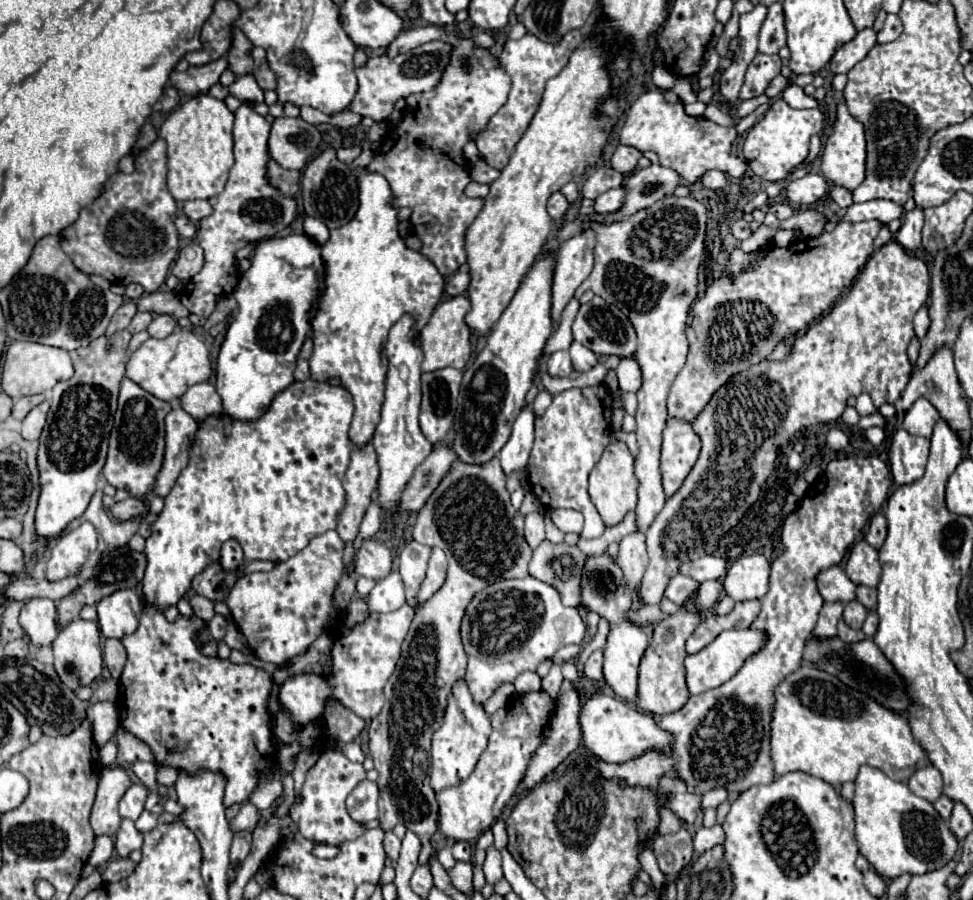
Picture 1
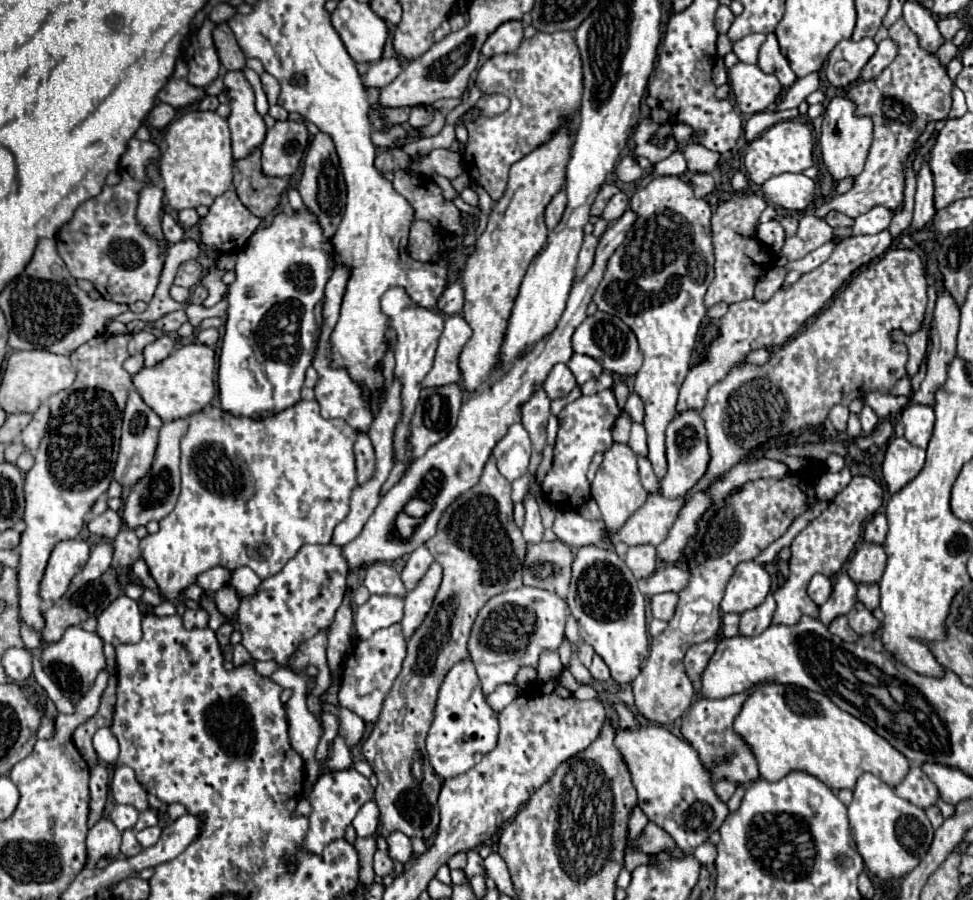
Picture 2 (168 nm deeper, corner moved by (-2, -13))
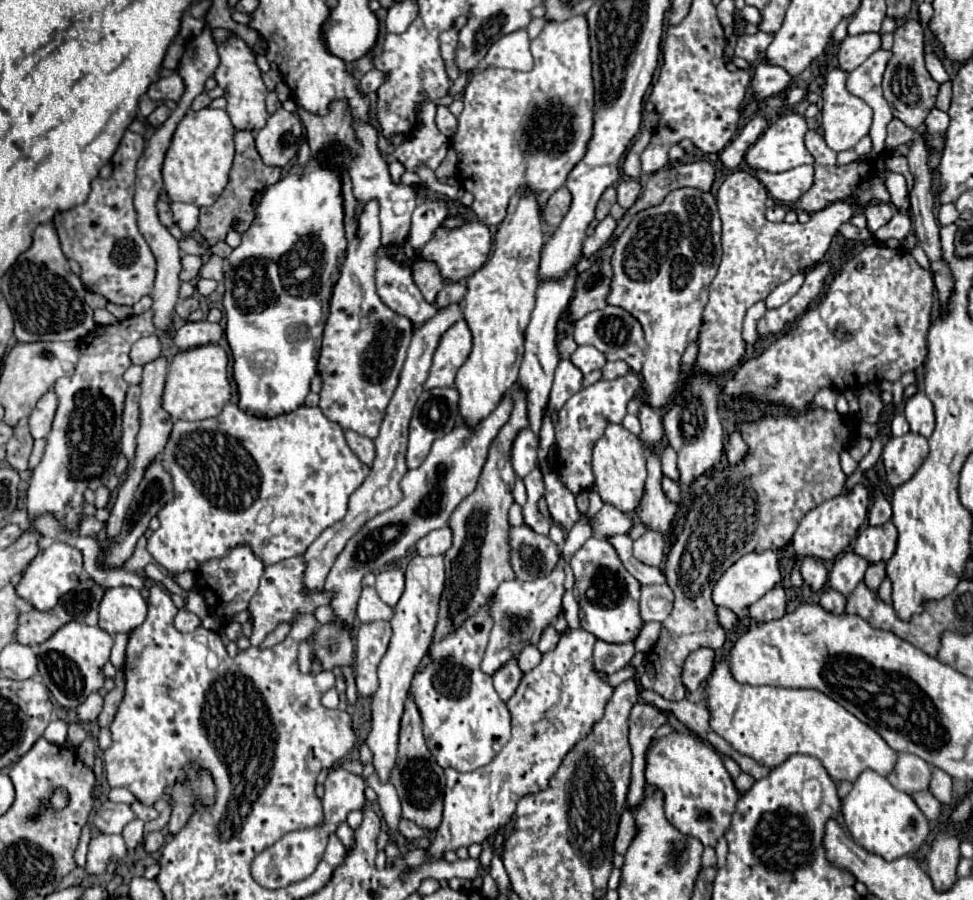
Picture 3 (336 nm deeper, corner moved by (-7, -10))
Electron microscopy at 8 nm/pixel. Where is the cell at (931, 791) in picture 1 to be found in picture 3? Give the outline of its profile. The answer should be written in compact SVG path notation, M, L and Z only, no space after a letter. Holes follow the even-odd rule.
M899 753L897 767L889 775L889 781L895 789L903 793L917 793L917 791L929 791L931 783L931 767L917 755Z

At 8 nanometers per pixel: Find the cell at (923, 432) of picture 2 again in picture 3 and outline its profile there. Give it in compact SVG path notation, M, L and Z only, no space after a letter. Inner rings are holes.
M917 391L905 403L905 417L911 425L911 433L931 437L931 433L935 429L935 409L923 391Z

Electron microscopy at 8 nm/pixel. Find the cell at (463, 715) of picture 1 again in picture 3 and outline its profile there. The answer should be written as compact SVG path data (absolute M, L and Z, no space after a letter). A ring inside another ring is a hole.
M491 603L481 607L475 617L469 617L463 623L463 627L459 627L455 633L447 635L441 643L431 645L429 655L433 661L423 671L415 673L415 677L411 681L409 691L413 693L419 713L423 717L423 733L425 733L427 749L431 751L431 755L437 759L437 763L443 769L451 767L455 771L475 771L475 769L487 765L503 749L503 745L511 739L509 711L507 711L505 703L499 699L497 691L493 689L491 677L485 675L479 667L483 651L487 647L489 631L493 627L493 621L489 617L489 605Z

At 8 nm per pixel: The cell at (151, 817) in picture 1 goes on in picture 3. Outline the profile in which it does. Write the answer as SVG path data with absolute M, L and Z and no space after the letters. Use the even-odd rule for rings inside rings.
M151 831L147 837L145 837L145 851L147 853L155 853L163 847L163 833L161 831Z

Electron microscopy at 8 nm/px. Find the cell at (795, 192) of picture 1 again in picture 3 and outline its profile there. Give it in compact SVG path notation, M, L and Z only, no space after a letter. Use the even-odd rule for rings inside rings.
M799 165L795 169L783 171L783 173L767 173L757 171L757 177L767 187L769 195L777 201L783 201L787 205L795 205L807 189L811 189L815 177L813 177L813 165Z

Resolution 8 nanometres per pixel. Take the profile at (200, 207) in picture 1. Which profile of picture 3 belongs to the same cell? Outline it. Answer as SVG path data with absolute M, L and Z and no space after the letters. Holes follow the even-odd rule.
M171 203L171 211L173 211L173 219L179 225L179 229L189 235L195 227L197 227L197 219L199 219L199 207L189 205L189 203Z

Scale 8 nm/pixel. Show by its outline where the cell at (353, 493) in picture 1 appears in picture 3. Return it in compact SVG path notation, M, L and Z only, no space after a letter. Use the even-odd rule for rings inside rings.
M345 431L345 439L347 439L347 445L353 449L353 453L363 463L367 463L371 467L373 465L373 459L375 459L375 445L373 445L373 441L369 437L357 435L355 431Z

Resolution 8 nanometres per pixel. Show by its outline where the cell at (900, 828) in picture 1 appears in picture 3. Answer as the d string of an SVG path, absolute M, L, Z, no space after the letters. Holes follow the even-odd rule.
M871 769L863 771L859 779L853 783L851 793L843 799L841 815L853 841L869 853L883 857L885 861L895 861L899 857L917 853L929 837L929 821L917 807L913 797L903 791L897 791L887 781L887 777Z

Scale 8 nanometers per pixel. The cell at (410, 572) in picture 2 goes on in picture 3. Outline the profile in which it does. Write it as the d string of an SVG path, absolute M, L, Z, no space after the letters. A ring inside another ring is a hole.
M443 527L443 529L431 531L415 547L417 547L417 553L423 557L425 555L443 555L451 547L451 529Z

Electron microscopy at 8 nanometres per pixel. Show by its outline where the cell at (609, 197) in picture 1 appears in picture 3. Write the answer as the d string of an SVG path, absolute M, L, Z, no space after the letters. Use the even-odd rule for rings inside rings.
M627 179L627 181L619 183L619 187L617 187L617 203L627 211L629 207L633 207L639 193L641 193L641 185L633 179Z

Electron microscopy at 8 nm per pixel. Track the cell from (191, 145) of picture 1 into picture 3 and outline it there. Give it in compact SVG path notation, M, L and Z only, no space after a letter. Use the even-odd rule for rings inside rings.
M223 109L189 111L173 135L173 143L165 155L163 181L171 201L193 203L197 207L213 205L227 185L227 175L233 165L235 127Z

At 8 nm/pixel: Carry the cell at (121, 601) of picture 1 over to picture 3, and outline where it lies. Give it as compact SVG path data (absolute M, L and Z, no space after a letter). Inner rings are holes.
M133 587L105 589L99 605L99 627L111 637L117 633L131 633L147 617L147 603Z

